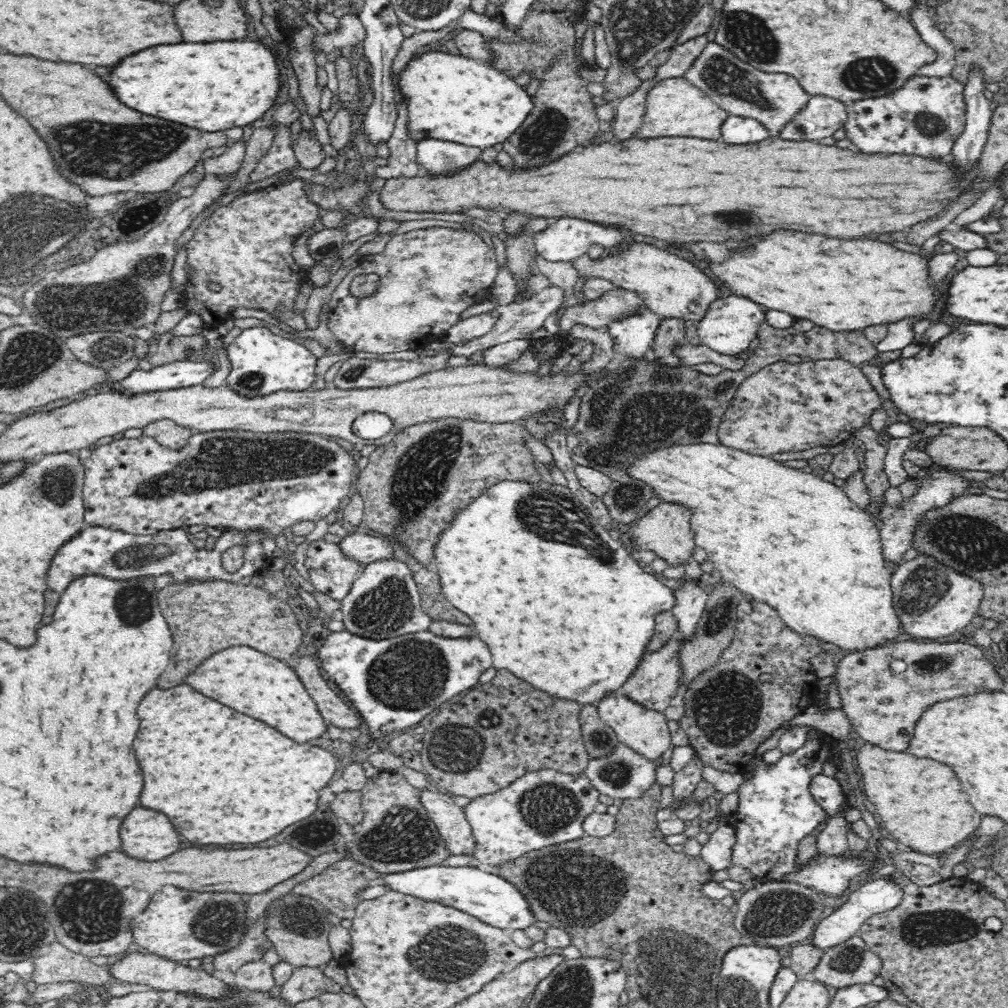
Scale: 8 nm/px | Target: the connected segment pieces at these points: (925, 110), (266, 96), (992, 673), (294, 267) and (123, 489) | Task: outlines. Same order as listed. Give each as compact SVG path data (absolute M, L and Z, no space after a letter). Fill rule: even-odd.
M916 74L911 76L902 88L898 88L889 95L846 104L847 117L843 124L846 138L860 152L866 152L866 154L890 154L890 152L910 152L912 154L914 152L916 156L944 158L946 154L950 154L958 136L964 131L966 122L964 89L965 85L960 84L951 75L932 77Z
M180 42L126 56L122 64L112 68L108 84L128 108L190 128L218 132L252 124L264 118L267 110L272 111L278 98L280 74L274 54L258 42Z
M934 640L923 642L890 642L884 646L842 653L836 660L835 677L838 693L842 700L841 709L861 739L891 752L909 752L909 740L920 715L932 704L972 696L980 692L1003 692L1004 675L985 659L981 648L967 643L954 642L939 644Z
M302 179L244 194L234 202L216 208L200 223L186 244L187 264L195 274L181 295L181 308L200 315L206 327L216 328L233 318L232 312L236 308L254 308L268 312L283 322L287 330L306 329L302 313L294 313L292 307L300 283L310 282L309 270L294 261L292 248L300 234L312 228L322 213L306 195ZM210 283L219 284L220 290L210 290ZM278 307L282 314L277 314Z
M241 430L194 432L181 449L162 446L144 434L138 438L122 437L96 446L83 463L85 524L123 530L138 536L194 525L237 532L261 530L278 536L288 526L304 520L317 523L336 510L350 490L354 467L357 466L346 448L326 436Z

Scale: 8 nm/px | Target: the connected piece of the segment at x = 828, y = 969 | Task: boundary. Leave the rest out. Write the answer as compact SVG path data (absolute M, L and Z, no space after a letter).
M856 934L838 946L826 948L809 978L835 991L840 987L870 984L882 968L883 960Z

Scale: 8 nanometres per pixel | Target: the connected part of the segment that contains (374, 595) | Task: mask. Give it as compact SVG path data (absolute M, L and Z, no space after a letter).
M402 557L376 560L362 567L350 592L340 601L339 617L351 634L370 640L386 640L429 631L431 618L420 607L421 593L410 568Z

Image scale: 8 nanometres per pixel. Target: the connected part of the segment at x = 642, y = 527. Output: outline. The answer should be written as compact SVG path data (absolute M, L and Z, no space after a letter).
M658 504L642 518L634 521L629 529L632 544L641 550L652 550L658 558L665 560L670 567L687 564L694 552L695 539L690 526L692 513L680 504Z

